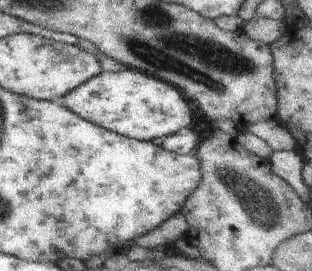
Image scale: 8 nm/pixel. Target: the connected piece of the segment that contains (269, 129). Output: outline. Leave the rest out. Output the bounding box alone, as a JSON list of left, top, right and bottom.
[243,118,296,151]

